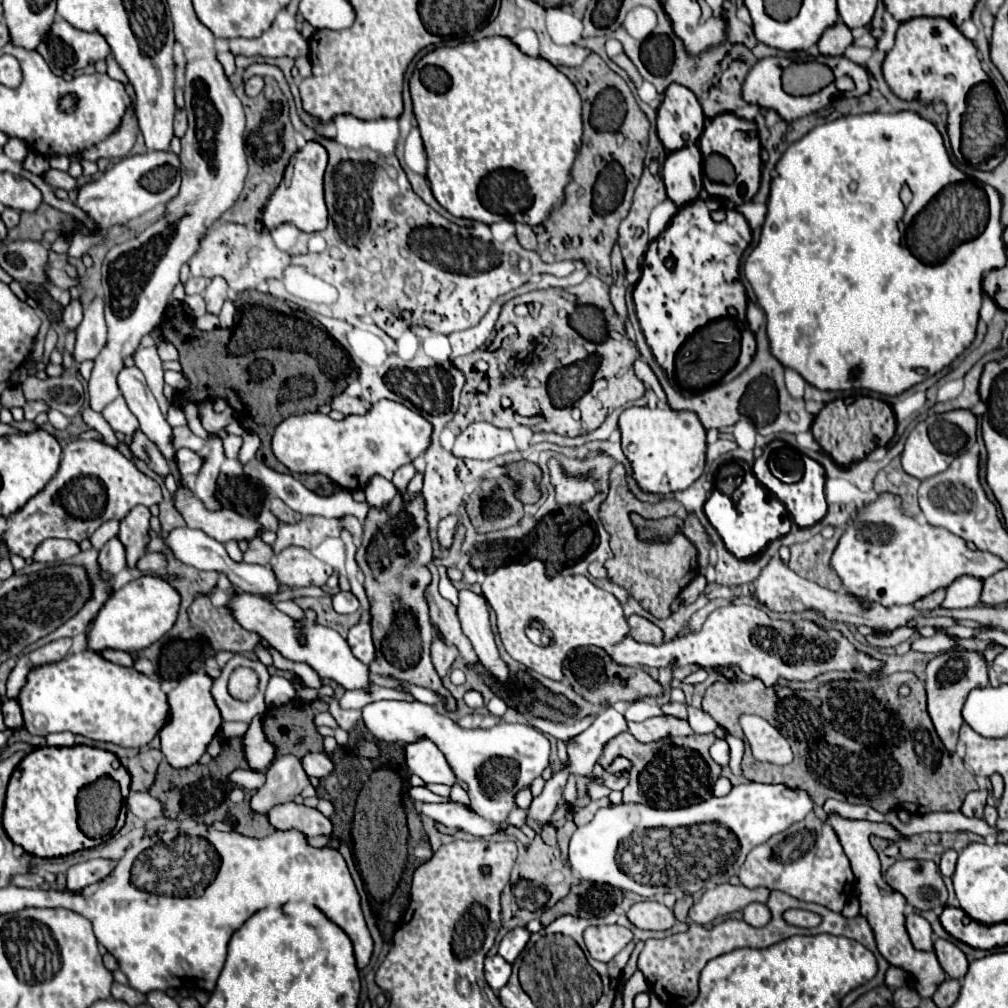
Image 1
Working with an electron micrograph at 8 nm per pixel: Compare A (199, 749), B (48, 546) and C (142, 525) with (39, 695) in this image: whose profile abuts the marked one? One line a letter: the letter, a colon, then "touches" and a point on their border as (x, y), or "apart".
A: touches (169, 714)
B: apart
C: apart

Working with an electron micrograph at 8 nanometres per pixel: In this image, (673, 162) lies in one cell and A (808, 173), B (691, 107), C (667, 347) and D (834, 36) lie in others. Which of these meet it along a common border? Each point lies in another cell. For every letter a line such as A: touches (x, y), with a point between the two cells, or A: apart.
A: apart
B: touches (677, 149)
C: touches (688, 203)
D: apart

